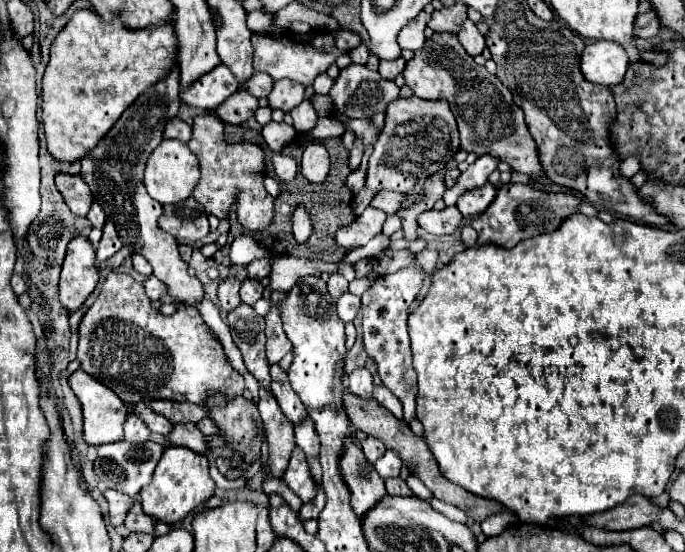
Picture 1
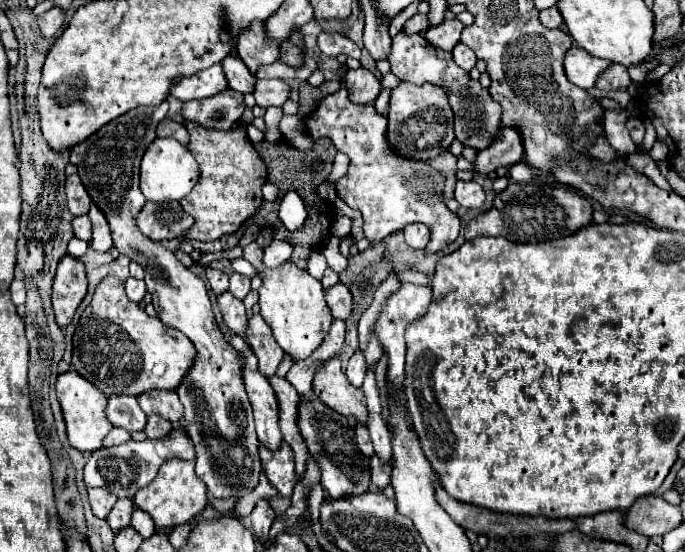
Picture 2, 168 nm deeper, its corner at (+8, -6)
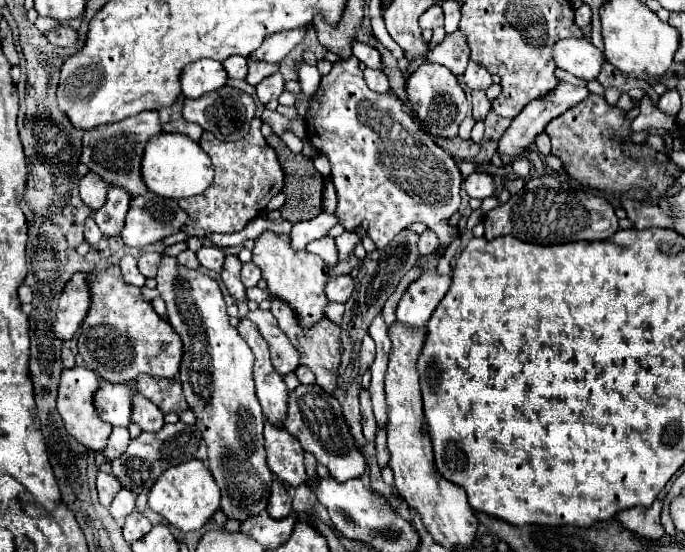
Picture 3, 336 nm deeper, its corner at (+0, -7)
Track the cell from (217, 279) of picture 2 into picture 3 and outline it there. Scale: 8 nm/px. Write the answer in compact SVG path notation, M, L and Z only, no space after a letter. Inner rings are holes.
M202 247L196 255L198 255L198 261L200 261L202 267L206 267L210 271L216 271L216 273L222 271L222 263L226 259L226 253L222 249L218 249L218 247Z

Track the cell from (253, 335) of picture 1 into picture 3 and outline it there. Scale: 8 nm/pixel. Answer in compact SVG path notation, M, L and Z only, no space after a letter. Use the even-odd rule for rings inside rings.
M228 255L226 261L224 261L224 269L220 273L222 275L222 281L224 281L228 293L232 295L234 301L246 299L246 289L244 289L242 281L240 281L240 267L242 267L242 263L238 261L238 257Z

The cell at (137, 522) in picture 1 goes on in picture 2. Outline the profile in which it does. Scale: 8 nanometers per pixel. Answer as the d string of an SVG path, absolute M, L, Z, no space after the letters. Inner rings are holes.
M118 498L114 508L110 510L110 514L106 516L110 528L114 532L118 532L120 528L128 526L130 524L130 518L132 518L132 508L134 508L134 500L132 498Z

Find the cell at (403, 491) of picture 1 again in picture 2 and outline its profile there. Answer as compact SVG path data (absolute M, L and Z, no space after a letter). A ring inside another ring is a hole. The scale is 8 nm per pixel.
M376 454L370 458L370 474L372 474L372 484L378 490L384 490L384 486L390 484L390 464L380 460Z

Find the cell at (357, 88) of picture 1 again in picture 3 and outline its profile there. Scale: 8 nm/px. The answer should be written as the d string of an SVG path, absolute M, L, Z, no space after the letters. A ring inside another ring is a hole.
M364 69L364 79L366 79L366 85L372 91L378 91L378 93L386 93L388 91L388 79L386 79L386 75L382 71Z

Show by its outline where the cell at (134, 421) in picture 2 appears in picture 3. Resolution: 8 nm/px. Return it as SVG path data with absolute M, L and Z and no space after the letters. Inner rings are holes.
M102 381L98 393L94 395L94 405L106 423L128 427L132 415L132 387Z

